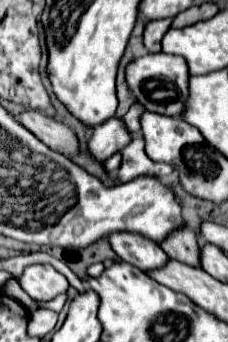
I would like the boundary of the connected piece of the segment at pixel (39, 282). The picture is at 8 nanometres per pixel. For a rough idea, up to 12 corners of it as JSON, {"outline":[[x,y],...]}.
{"outline":[[49,263],[27,265],[17,279],[35,301],[69,289]]}

